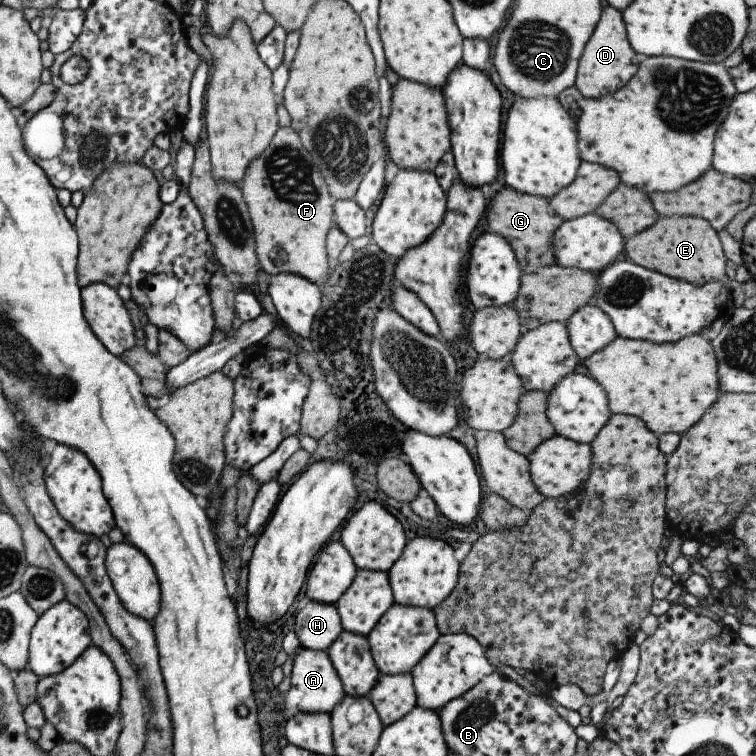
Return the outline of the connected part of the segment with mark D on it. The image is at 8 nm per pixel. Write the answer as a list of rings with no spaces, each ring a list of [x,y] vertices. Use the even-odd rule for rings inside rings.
[[[605,5],[589,40],[581,51],[573,85],[581,96],[588,99],[610,95],[627,84],[627,81],[635,74],[641,59],[641,54],[636,53],[628,43],[621,13],[616,8]]]

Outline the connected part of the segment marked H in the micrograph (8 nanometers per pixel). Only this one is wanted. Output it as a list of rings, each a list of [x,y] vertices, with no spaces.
[[[308,600],[295,614],[293,631],[303,649],[325,651],[342,631],[335,604]]]

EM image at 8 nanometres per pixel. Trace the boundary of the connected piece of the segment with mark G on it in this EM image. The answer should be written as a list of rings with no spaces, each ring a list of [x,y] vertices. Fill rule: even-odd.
[[[502,187],[496,192],[485,210],[489,232],[502,236],[514,252],[519,268],[524,273],[538,271],[545,265],[554,264],[550,243],[553,231],[563,222],[555,213],[549,212],[547,200],[540,196],[517,192]]]

